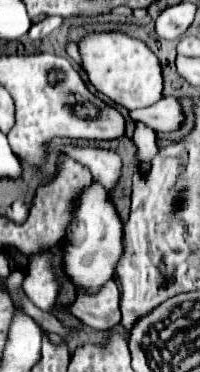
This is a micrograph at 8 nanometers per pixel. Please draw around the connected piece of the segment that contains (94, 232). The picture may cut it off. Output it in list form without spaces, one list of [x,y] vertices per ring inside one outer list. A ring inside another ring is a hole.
[[[94,182],[88,190],[84,190],[84,194],[80,196],[80,210],[72,226],[68,228],[66,240],[68,242],[64,248],[64,262],[74,286],[98,290],[106,280],[112,278],[116,262],[122,254],[122,222],[114,206],[108,202],[108,192],[104,186]]]

